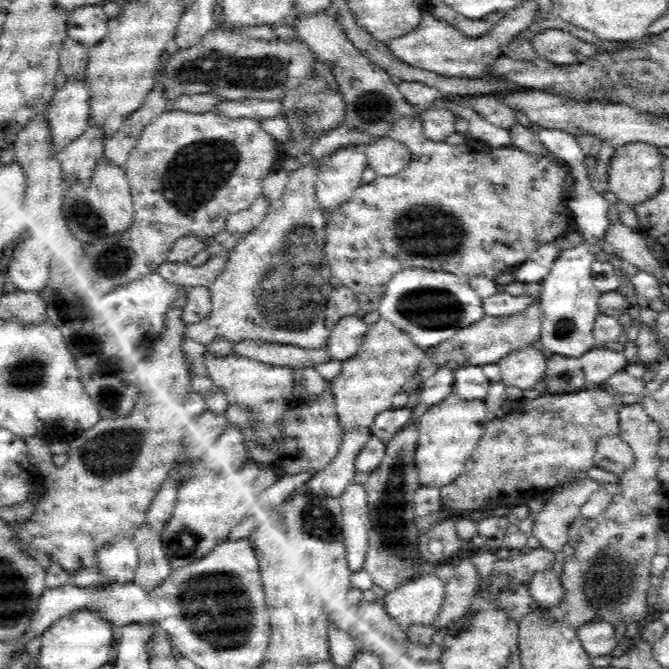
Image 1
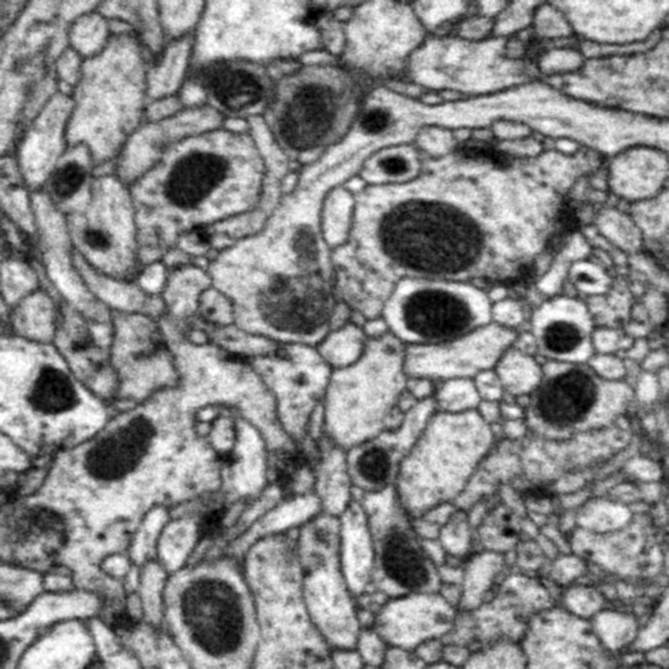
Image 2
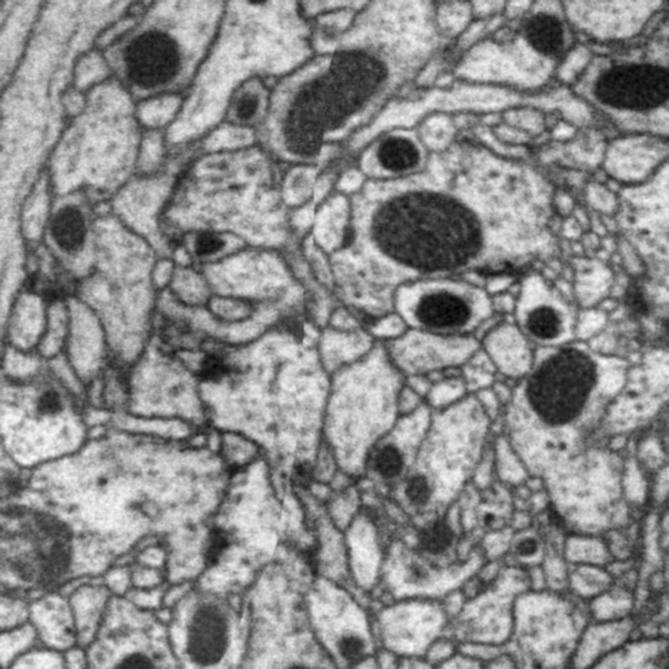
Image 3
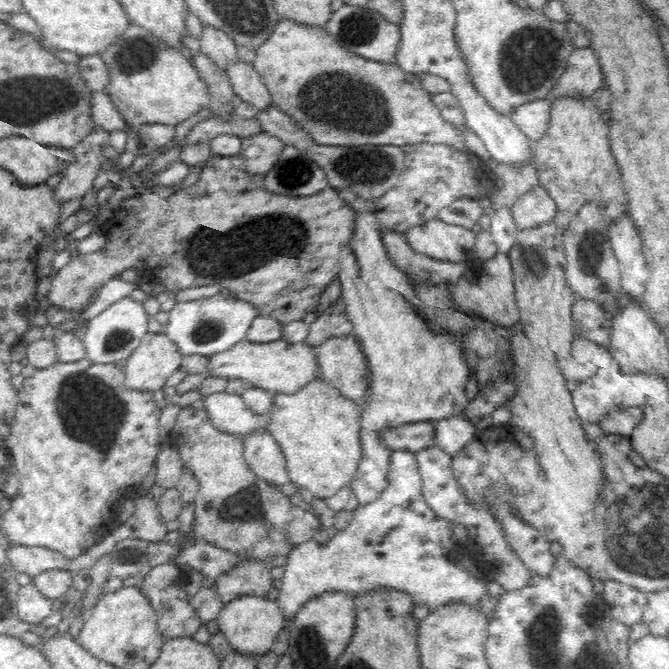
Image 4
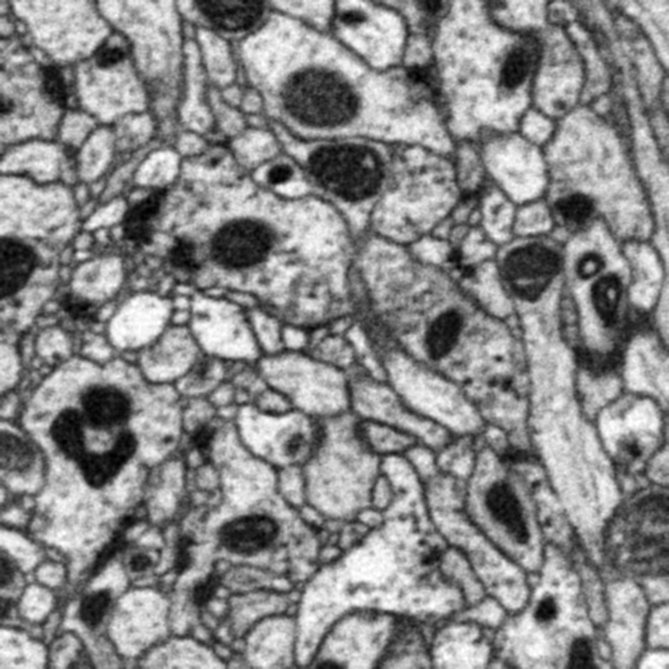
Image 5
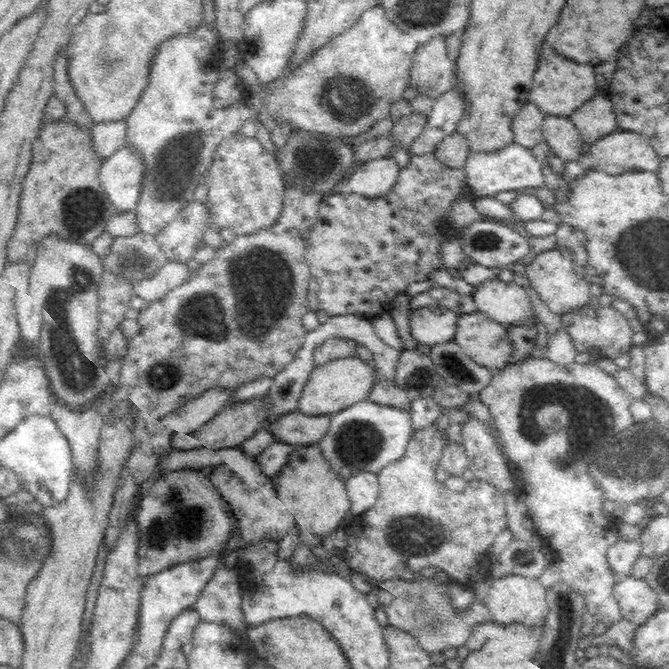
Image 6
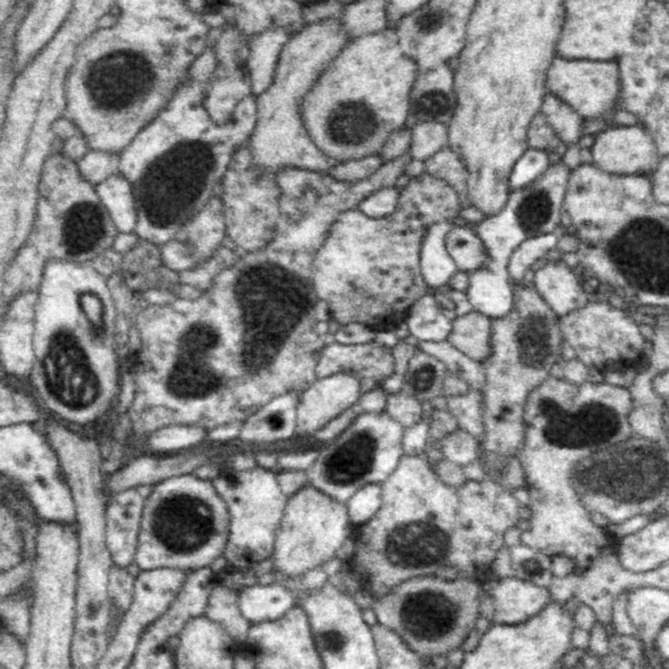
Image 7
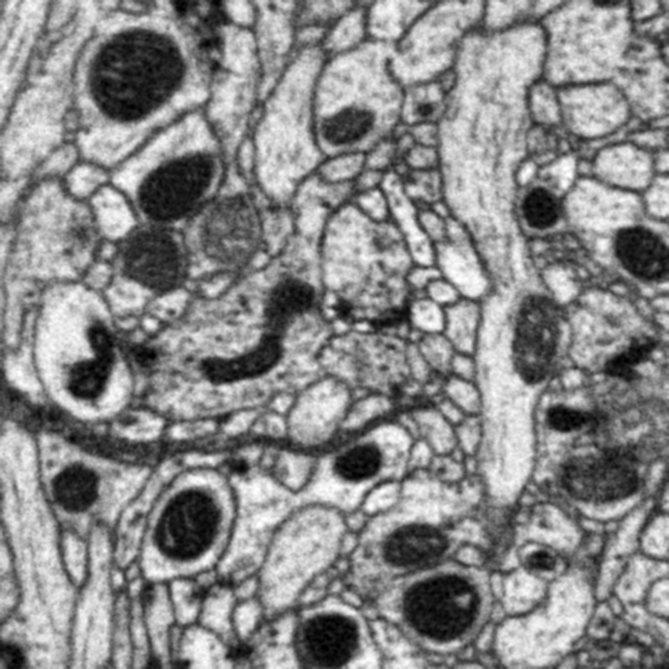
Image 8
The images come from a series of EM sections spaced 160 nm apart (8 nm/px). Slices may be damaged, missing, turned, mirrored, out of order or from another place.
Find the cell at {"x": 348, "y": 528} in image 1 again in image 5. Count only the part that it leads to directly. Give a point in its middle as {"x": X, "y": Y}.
{"x": 394, "y": 570}

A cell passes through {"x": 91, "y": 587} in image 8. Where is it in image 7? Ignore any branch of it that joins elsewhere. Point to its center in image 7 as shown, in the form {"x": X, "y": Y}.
{"x": 80, "y": 458}

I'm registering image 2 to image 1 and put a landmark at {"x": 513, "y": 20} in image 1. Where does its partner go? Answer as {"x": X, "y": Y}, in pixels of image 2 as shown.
{"x": 517, "y": 28}

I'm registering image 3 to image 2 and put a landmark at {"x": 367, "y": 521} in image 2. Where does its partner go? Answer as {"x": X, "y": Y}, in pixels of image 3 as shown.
{"x": 379, "y": 513}

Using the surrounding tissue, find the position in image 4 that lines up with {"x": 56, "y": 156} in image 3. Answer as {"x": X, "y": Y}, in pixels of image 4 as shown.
{"x": 610, "y": 148}

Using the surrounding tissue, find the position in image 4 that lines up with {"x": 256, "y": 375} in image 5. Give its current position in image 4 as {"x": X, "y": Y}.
{"x": 241, "y": 369}

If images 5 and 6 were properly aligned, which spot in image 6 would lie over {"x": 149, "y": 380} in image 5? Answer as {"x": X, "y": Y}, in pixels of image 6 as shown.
{"x": 511, "y": 374}

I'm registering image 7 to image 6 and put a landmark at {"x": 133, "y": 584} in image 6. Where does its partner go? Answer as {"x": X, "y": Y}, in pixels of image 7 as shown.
{"x": 130, "y": 577}

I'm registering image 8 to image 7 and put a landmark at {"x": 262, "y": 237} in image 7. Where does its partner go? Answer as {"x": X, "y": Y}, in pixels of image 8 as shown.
{"x": 276, "y": 234}

